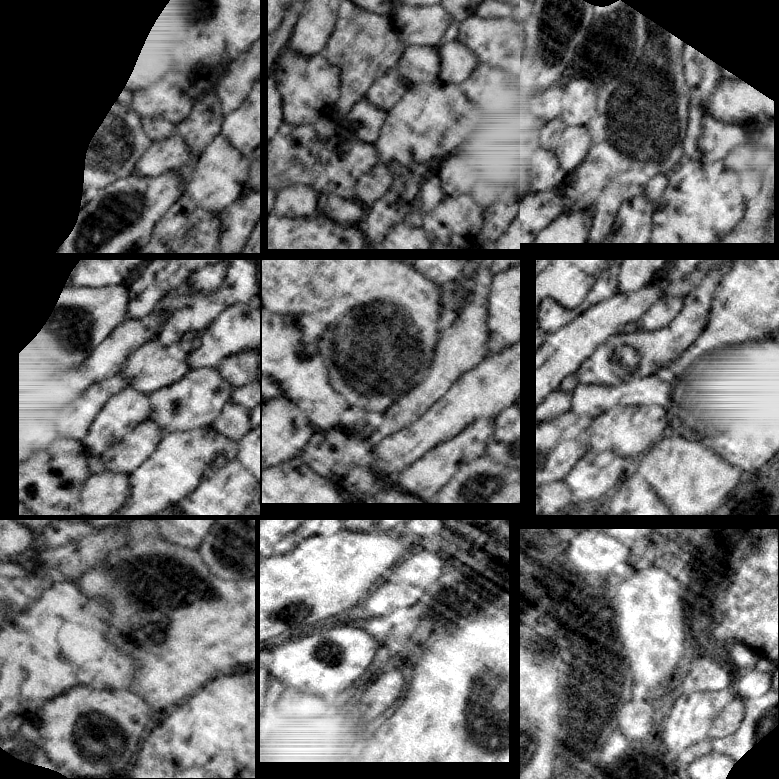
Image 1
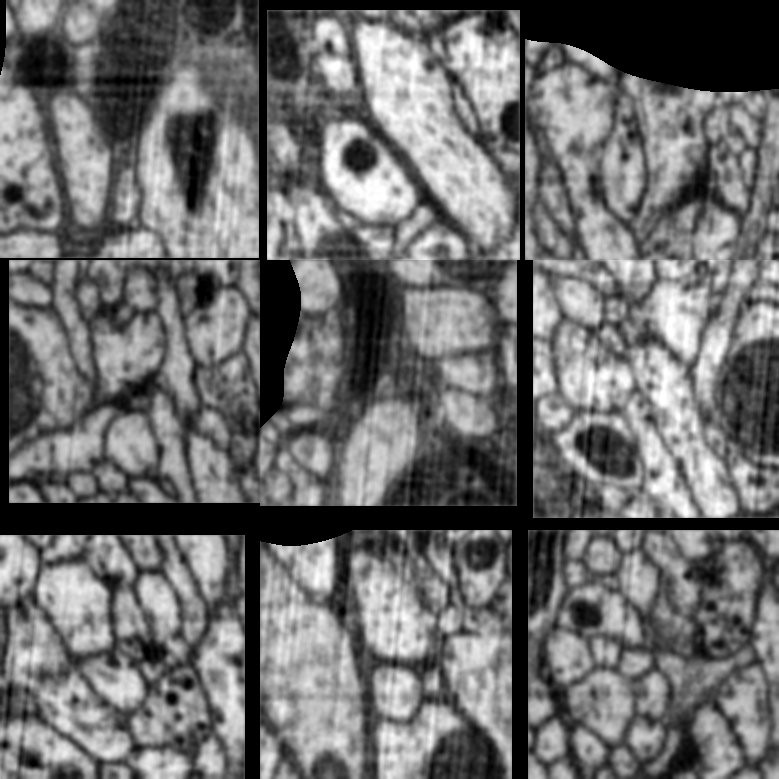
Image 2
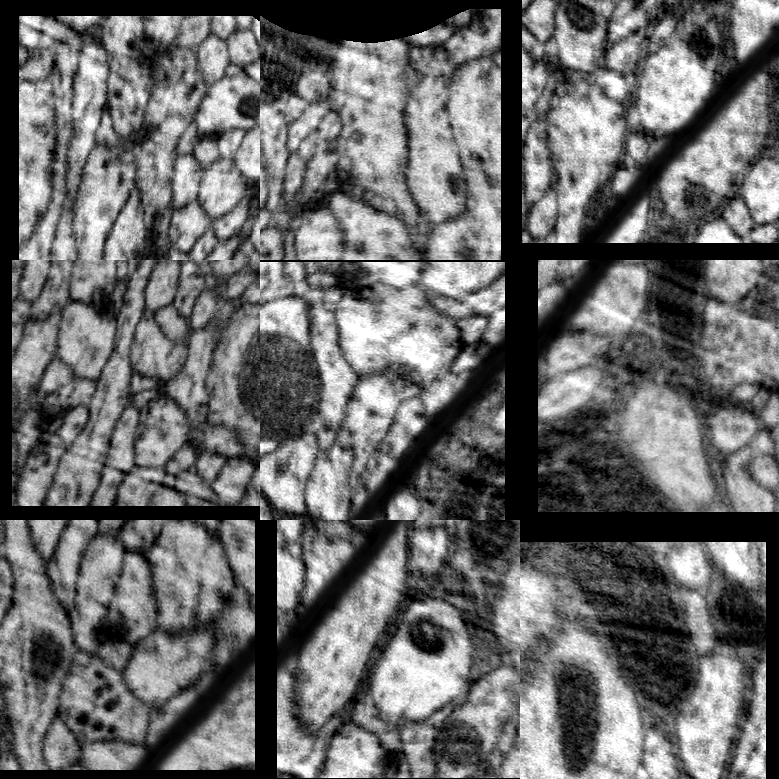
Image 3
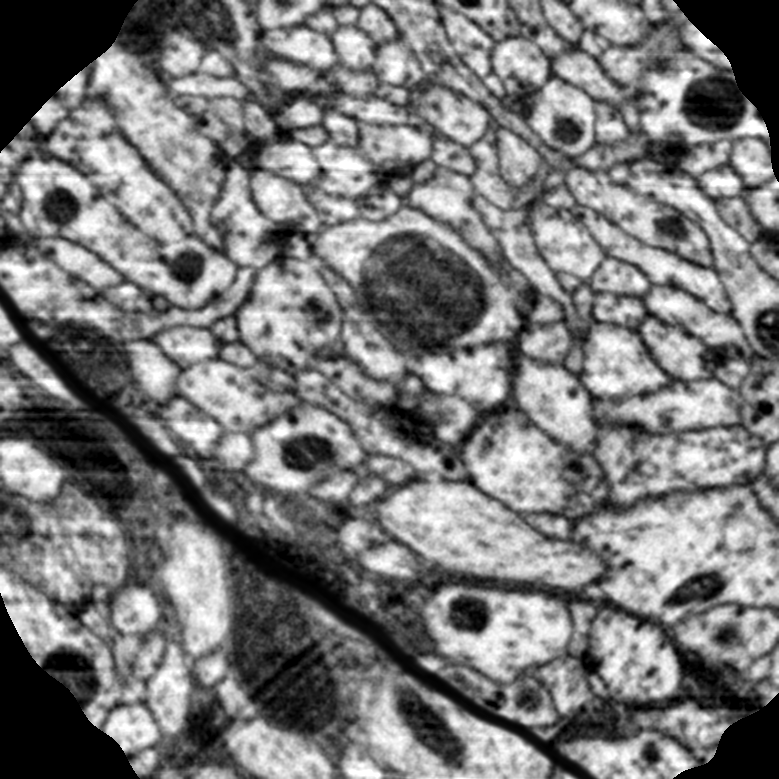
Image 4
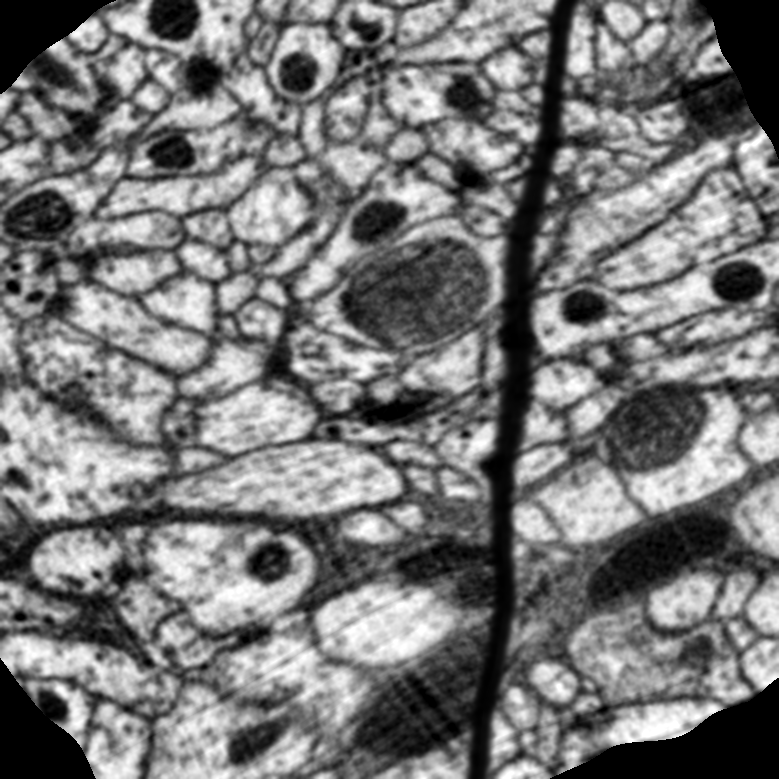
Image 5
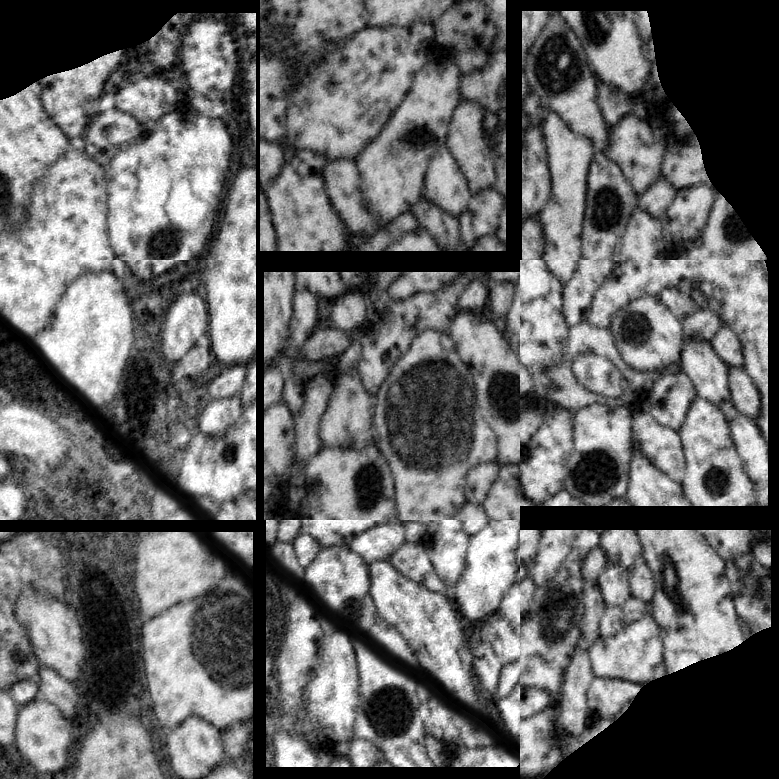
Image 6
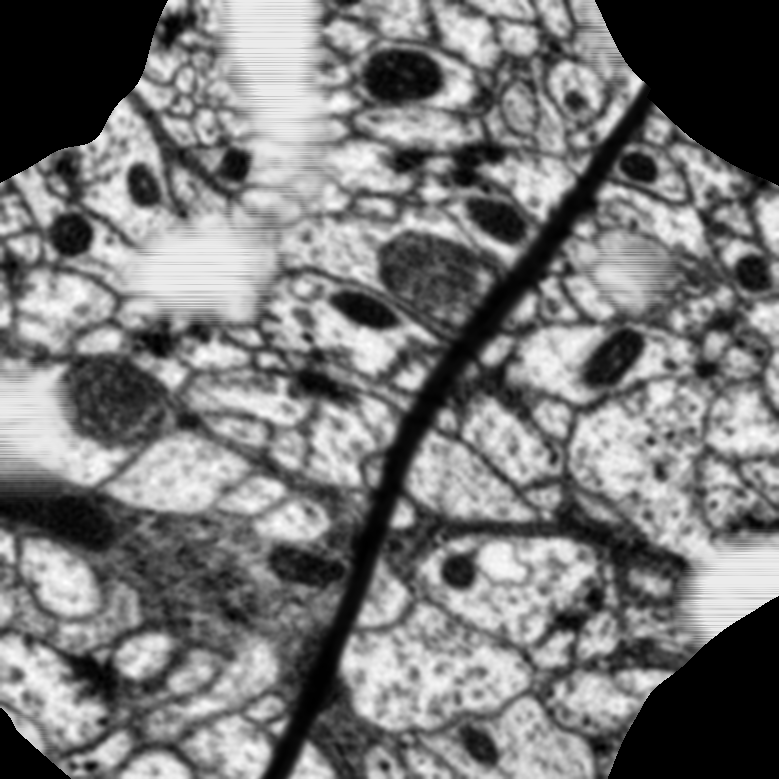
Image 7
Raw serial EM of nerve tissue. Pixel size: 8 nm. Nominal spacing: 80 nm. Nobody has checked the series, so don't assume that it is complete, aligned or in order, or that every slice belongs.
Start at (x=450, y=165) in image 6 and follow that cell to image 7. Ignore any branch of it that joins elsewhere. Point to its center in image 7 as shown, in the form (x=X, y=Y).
(x=589, y=298)

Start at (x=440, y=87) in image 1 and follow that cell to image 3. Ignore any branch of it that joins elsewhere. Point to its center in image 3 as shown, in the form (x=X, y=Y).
(x=219, y=190)

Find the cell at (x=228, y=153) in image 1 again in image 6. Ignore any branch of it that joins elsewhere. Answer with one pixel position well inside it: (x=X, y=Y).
(x=650, y=338)

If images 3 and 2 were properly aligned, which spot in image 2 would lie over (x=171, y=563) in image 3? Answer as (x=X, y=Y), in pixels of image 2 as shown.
(x=86, y=596)

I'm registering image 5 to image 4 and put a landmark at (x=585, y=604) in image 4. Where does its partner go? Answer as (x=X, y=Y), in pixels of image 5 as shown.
(x=145, y=521)

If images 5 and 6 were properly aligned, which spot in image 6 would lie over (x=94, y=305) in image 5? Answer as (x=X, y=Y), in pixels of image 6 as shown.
(x=443, y=95)

